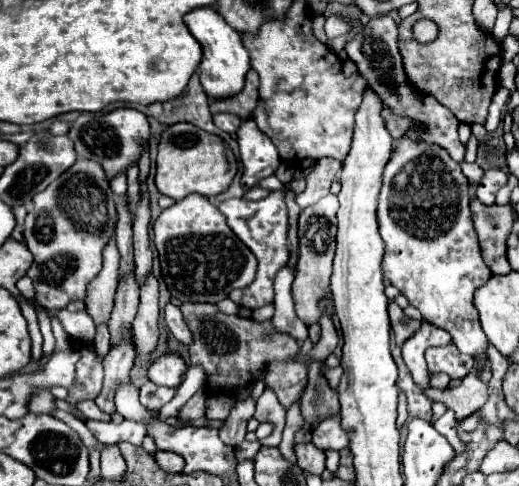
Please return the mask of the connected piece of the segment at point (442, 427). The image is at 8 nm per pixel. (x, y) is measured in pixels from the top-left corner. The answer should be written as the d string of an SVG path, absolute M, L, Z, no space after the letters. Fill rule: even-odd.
M448 409L435 423L434 428L449 441L456 452L463 452L465 446L455 430L455 413Z

